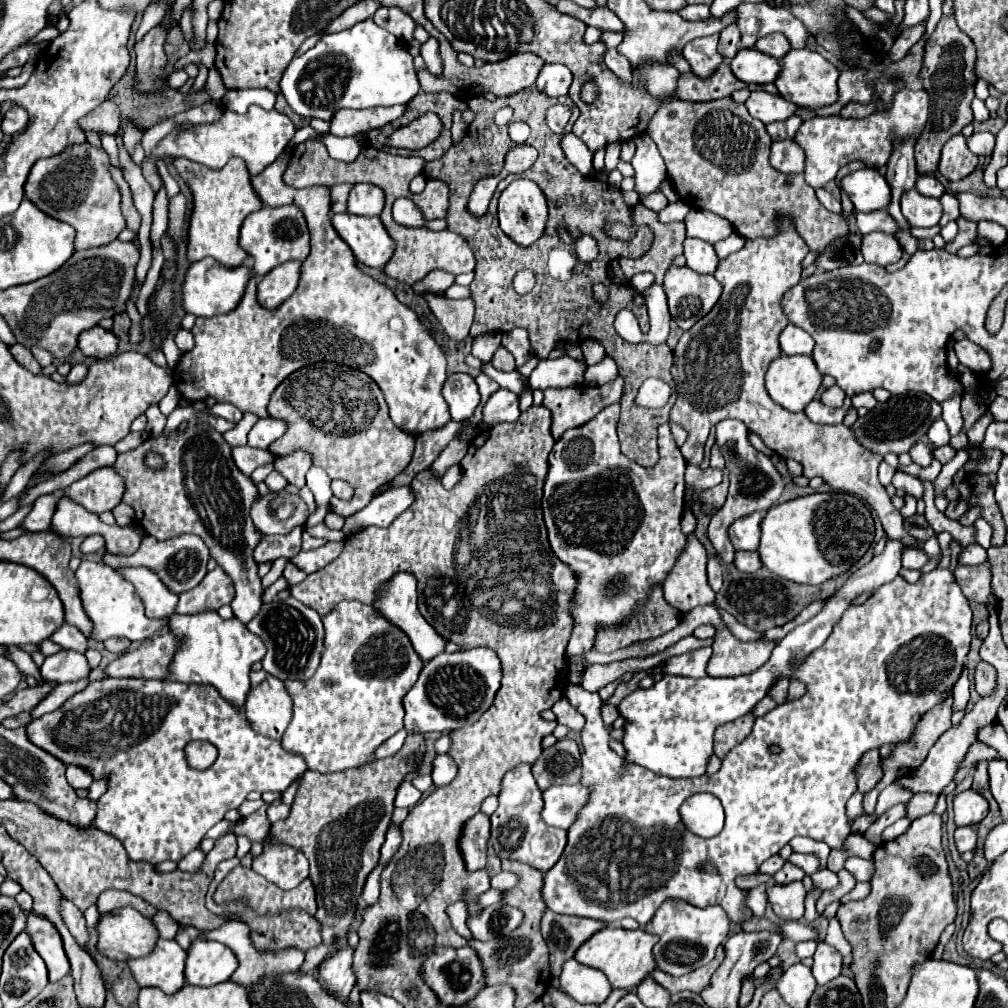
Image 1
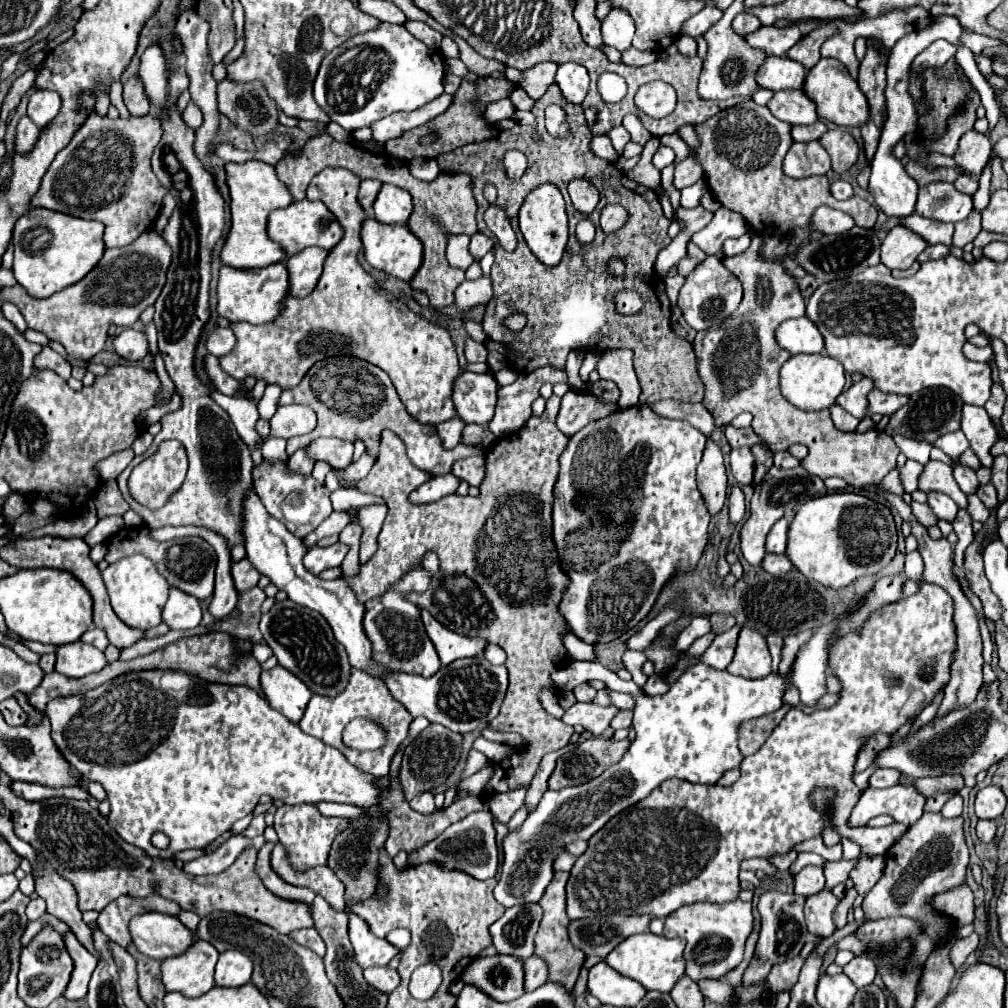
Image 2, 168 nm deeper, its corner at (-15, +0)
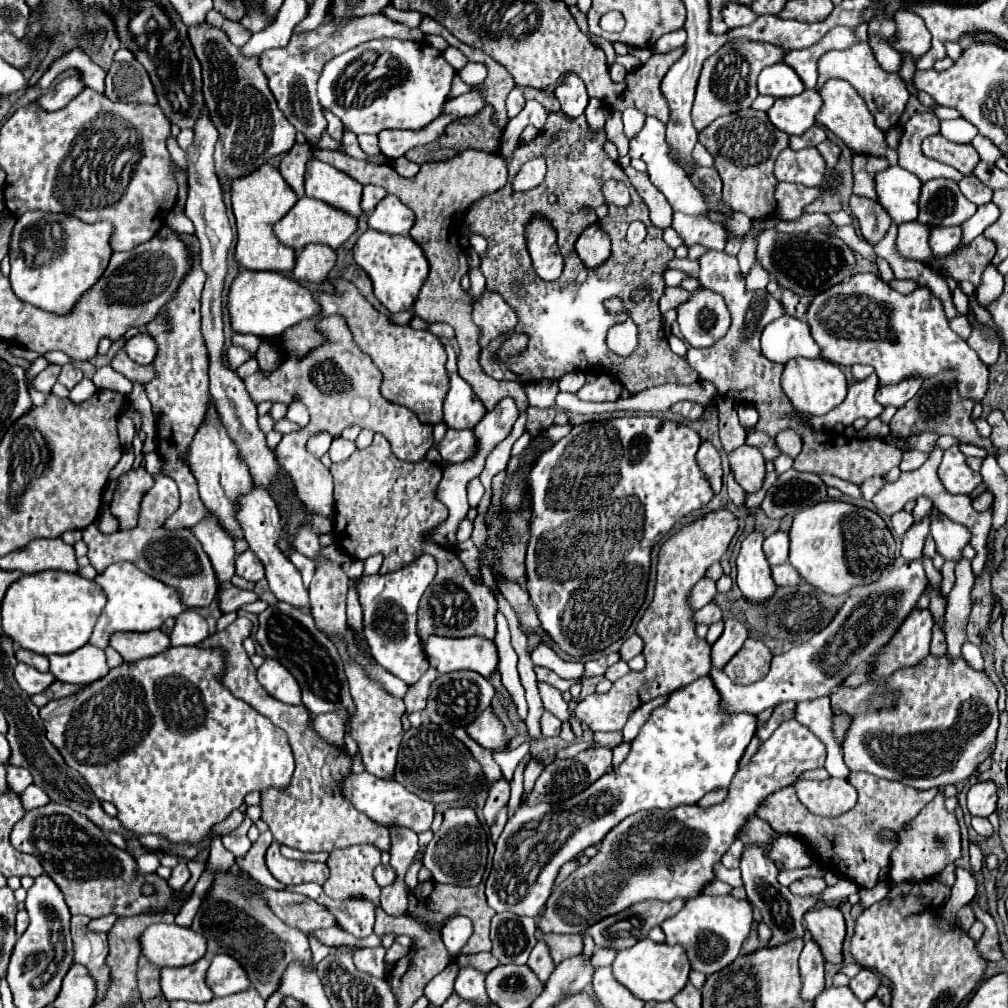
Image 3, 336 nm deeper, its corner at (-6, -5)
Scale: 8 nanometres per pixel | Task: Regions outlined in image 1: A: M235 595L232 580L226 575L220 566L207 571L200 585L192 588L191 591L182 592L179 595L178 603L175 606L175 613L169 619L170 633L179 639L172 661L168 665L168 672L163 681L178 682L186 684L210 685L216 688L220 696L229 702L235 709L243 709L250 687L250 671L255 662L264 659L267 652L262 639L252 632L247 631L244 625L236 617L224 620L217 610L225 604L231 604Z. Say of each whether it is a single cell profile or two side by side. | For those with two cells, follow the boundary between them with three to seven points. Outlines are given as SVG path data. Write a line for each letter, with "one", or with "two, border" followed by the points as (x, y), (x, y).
A: two, border (216, 611), (208, 610), (194, 614), (175, 613)

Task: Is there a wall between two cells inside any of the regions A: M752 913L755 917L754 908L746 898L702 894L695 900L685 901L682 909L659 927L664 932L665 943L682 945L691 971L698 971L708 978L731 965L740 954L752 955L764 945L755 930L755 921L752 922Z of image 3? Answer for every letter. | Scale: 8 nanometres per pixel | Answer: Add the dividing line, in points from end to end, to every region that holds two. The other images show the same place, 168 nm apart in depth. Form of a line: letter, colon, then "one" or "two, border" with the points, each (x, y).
A: two, border (754, 923), (750, 933), (741, 942), (741, 953)

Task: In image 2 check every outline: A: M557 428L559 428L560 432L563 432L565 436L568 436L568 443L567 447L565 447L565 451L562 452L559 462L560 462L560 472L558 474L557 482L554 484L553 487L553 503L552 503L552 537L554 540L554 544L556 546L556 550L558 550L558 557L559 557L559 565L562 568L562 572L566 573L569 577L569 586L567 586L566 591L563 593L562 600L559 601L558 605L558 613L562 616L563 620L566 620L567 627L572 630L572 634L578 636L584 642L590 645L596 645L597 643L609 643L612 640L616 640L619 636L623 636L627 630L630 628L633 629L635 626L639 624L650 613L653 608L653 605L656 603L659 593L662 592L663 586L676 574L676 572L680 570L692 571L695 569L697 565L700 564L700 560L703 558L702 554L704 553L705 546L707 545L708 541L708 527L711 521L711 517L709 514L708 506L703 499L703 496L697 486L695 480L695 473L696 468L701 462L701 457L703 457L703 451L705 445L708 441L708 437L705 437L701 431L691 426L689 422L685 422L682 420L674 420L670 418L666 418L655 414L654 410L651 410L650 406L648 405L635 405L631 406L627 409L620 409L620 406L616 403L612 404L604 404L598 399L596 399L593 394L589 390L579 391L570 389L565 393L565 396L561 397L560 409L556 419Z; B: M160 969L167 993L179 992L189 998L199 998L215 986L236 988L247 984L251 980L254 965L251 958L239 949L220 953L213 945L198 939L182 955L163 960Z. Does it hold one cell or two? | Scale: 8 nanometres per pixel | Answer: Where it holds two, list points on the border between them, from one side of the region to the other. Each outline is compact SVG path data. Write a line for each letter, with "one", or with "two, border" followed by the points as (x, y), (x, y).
A: two, border (619, 409), (587, 423), (568, 437)
B: two, border (220, 953), (217, 957), (213, 973), (213, 981), (216, 985)

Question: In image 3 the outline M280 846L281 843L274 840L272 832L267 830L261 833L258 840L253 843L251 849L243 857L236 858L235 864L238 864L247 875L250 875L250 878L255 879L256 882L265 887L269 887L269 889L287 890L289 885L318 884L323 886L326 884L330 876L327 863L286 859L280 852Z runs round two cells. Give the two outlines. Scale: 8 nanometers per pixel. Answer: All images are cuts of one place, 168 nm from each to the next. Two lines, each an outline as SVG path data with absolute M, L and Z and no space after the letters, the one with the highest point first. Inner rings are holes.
M267 830L261 833L258 840L251 846L251 849L243 857L236 858L235 864L238 864L247 875L250 875L250 878L255 879L256 882L265 887L274 890L287 890L287 885L275 879L270 870L268 870L268 866L266 866L266 852L273 842L274 835L272 835L272 832Z
M274 840L266 852L265 861L272 876L284 885L325 885L330 870L327 863L286 859L280 852L281 843Z

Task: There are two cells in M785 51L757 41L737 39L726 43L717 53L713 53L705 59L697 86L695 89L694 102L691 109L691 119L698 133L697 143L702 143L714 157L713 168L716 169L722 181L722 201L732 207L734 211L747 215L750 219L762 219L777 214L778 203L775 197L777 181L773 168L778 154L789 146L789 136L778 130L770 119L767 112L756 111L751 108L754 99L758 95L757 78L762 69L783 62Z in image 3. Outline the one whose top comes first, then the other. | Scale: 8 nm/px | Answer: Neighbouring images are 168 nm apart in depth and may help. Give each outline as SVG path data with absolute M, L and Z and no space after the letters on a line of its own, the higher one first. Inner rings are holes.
M737 39L726 43L717 53L705 59L691 109L691 119L697 131L702 131L712 121L724 115L738 112L739 109L751 108L758 95L757 78L762 69L783 62L785 51L757 41Z
M747 108L718 117L698 133L697 143L702 143L714 157L713 168L716 169L723 184L722 201L728 207L732 207L735 212L740 211L752 220L777 214L778 203L775 191L779 181L774 176L773 168L778 154L789 146L789 136L772 125L767 117L767 112Z

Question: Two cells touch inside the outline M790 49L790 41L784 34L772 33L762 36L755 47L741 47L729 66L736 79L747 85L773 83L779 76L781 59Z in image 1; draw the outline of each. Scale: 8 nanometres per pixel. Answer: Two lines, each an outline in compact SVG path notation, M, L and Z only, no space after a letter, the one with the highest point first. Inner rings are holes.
M772 33L771 35L762 36L755 44L756 50L770 55L781 61L783 56L791 49L790 41L781 33Z
M756 47L744 48L729 61L729 66L737 80L747 85L769 84L779 76L781 61L770 55L764 55Z

